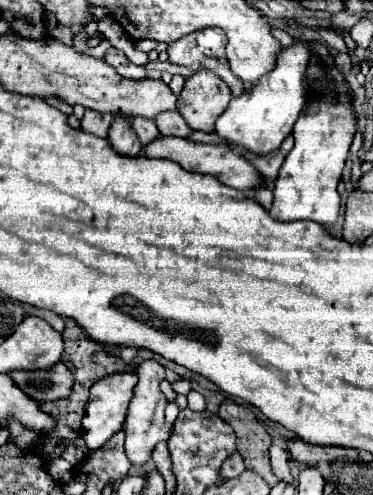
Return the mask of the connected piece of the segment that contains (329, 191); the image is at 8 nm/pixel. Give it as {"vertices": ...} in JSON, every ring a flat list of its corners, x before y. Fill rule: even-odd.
{"vertices":[[335,78,329,84,329,92,333,94,333,104,307,104,293,126,295,146,285,156,279,178,273,186,275,200,269,210,273,220,313,220,321,226,333,226,339,218,341,198,337,192,337,182,355,134,355,120,347,102,347,86,343,78]]}

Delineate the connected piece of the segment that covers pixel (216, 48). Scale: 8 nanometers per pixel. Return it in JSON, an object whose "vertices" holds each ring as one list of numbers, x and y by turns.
{"vertices":[[203,28,169,44,169,62,191,70,207,68,223,78,235,96,243,94,243,82,229,70,225,58,225,34,221,28]]}

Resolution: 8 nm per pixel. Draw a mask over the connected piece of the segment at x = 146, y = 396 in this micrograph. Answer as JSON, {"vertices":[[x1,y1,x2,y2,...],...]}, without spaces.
{"vertices":[[143,360,139,364,137,376,139,376,139,382,135,386,135,396,129,404,129,412,125,420,125,452,129,462,135,468,147,468,151,464,151,454,155,444,161,440,167,440,171,434,171,424,167,424,163,416,167,398,159,390,159,382,165,378,165,368,157,360]]}

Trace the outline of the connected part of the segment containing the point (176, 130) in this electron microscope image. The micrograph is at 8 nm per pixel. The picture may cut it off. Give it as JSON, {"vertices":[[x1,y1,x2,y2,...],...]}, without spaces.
{"vertices":[[177,110,165,112,155,120,159,132,163,136,181,136,181,138,189,138,191,136,191,128,187,126,187,122,181,118,181,114]]}

